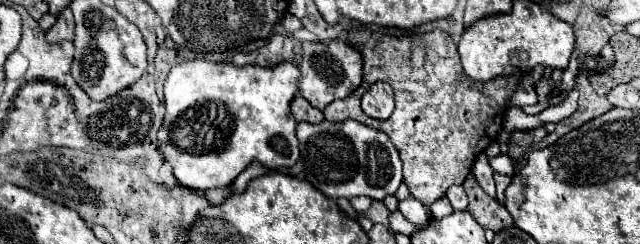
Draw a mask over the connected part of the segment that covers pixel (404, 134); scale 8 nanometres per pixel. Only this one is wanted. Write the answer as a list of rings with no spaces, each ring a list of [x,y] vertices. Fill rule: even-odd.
[[[354,28],[348,32],[346,42],[364,56],[364,80],[348,98],[334,100],[324,110],[324,118],[334,122],[352,118],[384,130],[400,152],[404,182],[408,184],[410,194],[424,206],[430,206],[442,198],[452,184],[462,184],[478,154],[482,154],[488,144],[496,142],[504,122],[504,102],[516,92],[518,76],[498,76],[490,82],[474,82],[464,74],[456,42],[444,30],[398,38],[368,28]],[[414,46],[424,46],[428,52],[428,60],[420,70],[414,70],[410,64],[410,50]],[[378,80],[388,82],[396,96],[394,114],[382,122],[368,118],[360,108],[360,98],[366,86]]]

